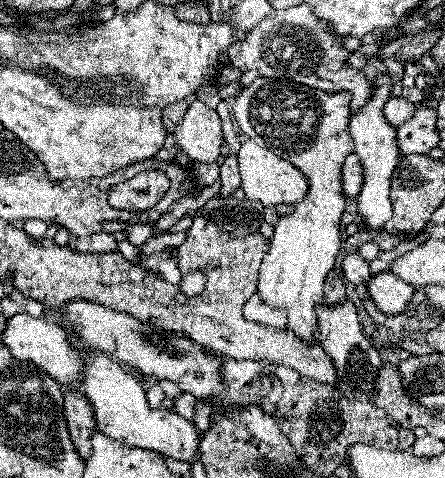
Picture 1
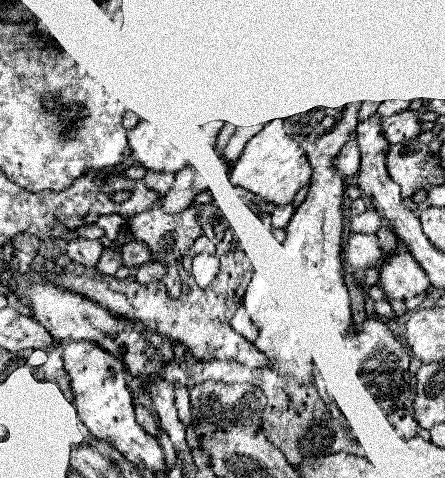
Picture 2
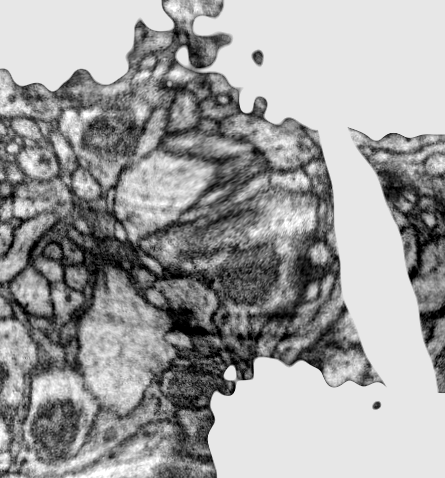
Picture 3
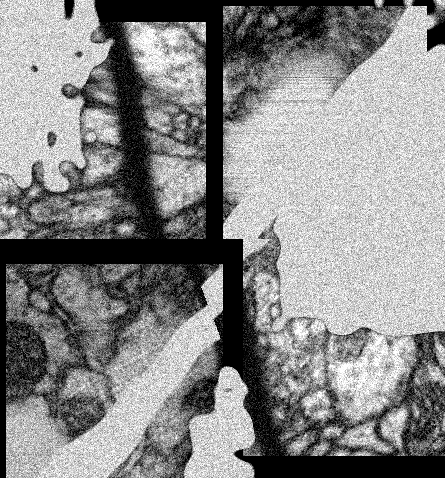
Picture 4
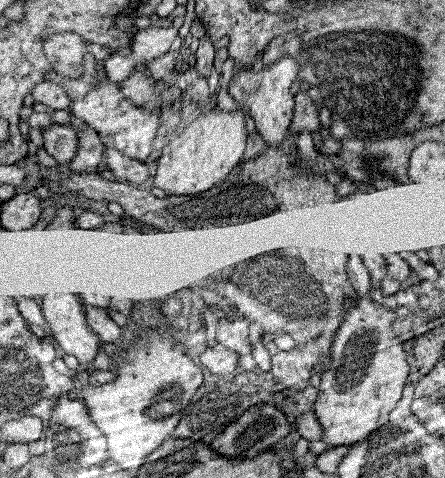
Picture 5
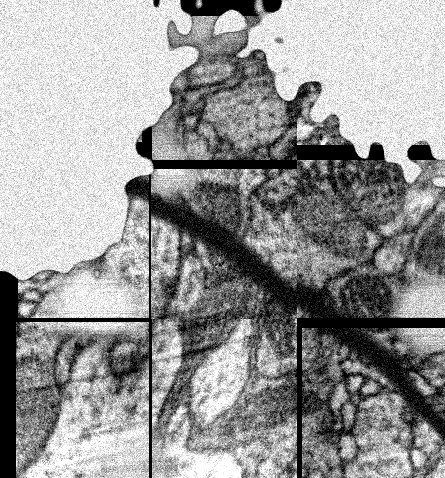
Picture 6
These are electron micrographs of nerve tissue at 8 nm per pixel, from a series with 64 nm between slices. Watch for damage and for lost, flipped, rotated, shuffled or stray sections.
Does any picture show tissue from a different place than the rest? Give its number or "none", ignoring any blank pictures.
6

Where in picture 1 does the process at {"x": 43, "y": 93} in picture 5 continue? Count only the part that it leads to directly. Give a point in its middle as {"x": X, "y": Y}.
{"x": 397, "y": 112}

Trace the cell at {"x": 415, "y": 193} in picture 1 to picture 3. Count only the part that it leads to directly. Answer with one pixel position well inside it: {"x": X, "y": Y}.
{"x": 34, "y": 196}

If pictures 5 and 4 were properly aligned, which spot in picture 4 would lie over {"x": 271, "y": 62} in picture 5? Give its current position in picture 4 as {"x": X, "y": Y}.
{"x": 239, "y": 109}

